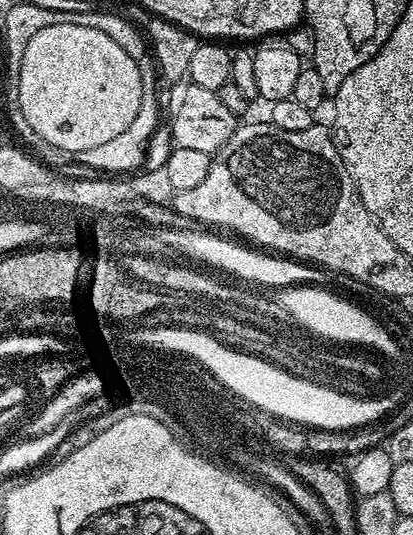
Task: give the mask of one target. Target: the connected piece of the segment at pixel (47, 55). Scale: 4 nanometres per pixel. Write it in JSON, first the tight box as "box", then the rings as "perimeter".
{"box":[16,23,142,151],"perimeter":[[[56,23],[52,27],[43,27],[37,35],[32,35],[32,39],[28,39],[28,47],[24,47],[24,59],[16,71],[16,77],[18,77],[17,112],[21,113],[28,127],[32,127],[36,135],[40,135],[40,139],[64,151],[88,151],[88,147],[100,147],[100,143],[109,143],[111,139],[116,139],[116,135],[120,135],[120,131],[124,131],[124,127],[128,127],[128,123],[132,123],[132,119],[136,119],[136,111],[140,111],[142,98],[140,67],[134,62],[132,55],[128,55],[128,51],[120,47],[120,43],[108,39],[104,31],[96,31],[92,23],[86,23],[86,25],[85,23]]]}

